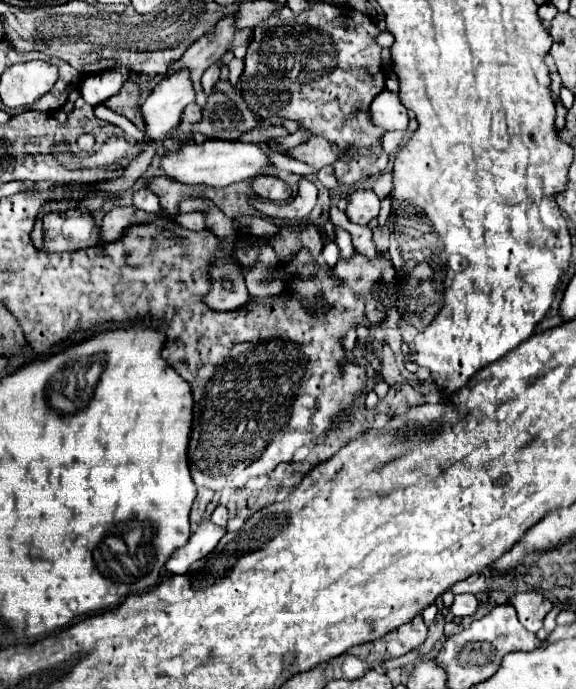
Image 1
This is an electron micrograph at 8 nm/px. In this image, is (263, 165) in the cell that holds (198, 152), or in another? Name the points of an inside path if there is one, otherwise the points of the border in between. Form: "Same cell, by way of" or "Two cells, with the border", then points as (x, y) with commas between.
Same cell, by way of (216, 161), (257, 161)

